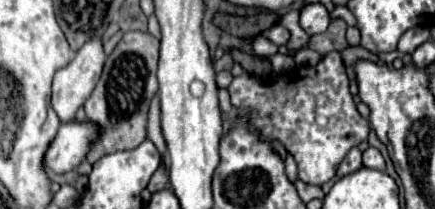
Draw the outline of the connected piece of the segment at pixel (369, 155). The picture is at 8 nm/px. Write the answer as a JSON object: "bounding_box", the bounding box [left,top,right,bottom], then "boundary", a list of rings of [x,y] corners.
{"bounding_box":[364,147,384,171],"boundary":[[[368,147],[366,151],[364,151],[364,167],[368,167],[368,169],[374,169],[374,171],[384,171],[384,157],[380,155],[380,151],[378,149],[374,149],[374,147]]]}

